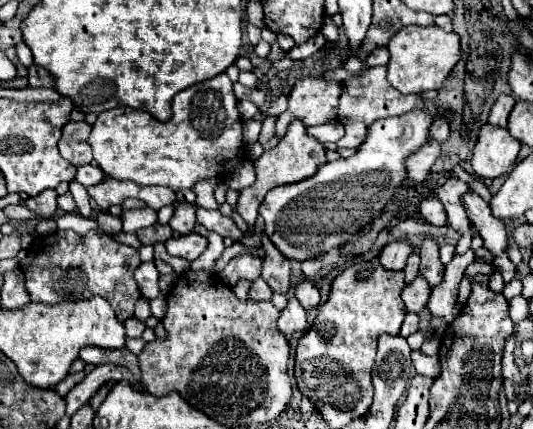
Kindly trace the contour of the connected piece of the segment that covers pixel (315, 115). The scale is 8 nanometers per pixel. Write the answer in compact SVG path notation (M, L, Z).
M304 77L296 81L288 95L288 109L276 121L276 137L282 139L286 127L294 119L300 119L306 127L336 119L340 93L342 87L336 81L324 81L320 77Z

